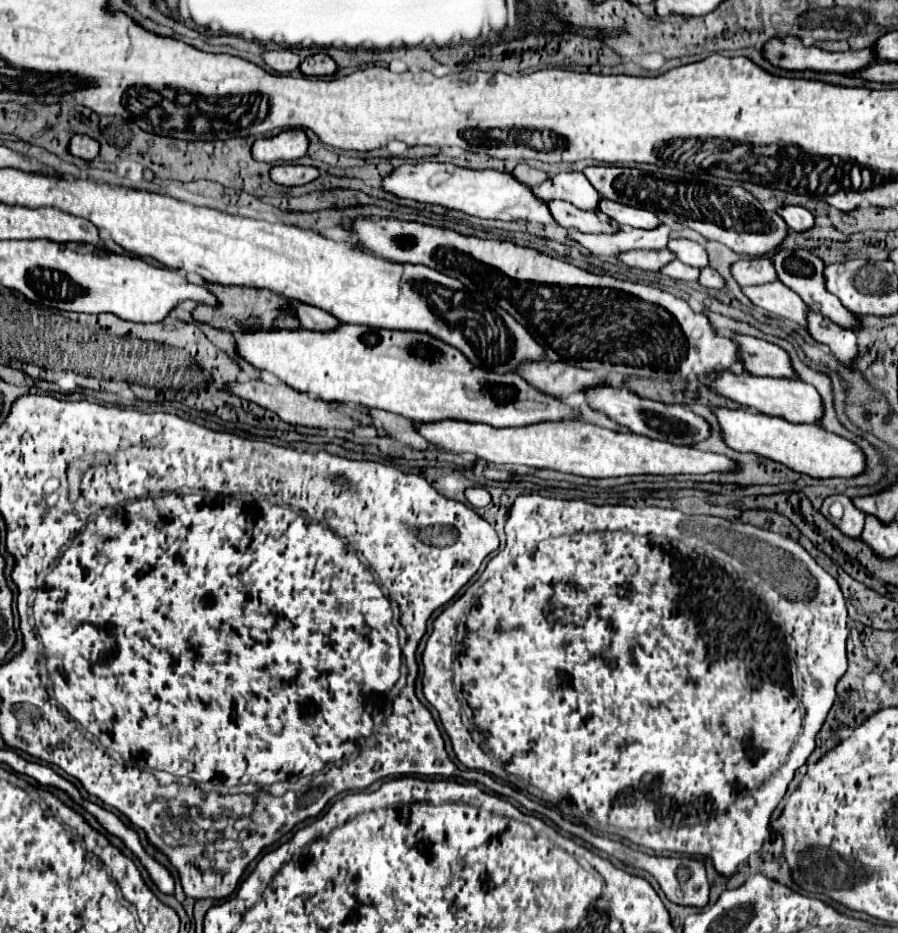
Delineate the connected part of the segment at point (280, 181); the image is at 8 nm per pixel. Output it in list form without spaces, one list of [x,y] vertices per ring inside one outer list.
[[[279,165],[269,171],[271,181],[283,187],[293,185],[305,185],[319,177],[319,171],[315,167],[303,167],[303,165]]]

